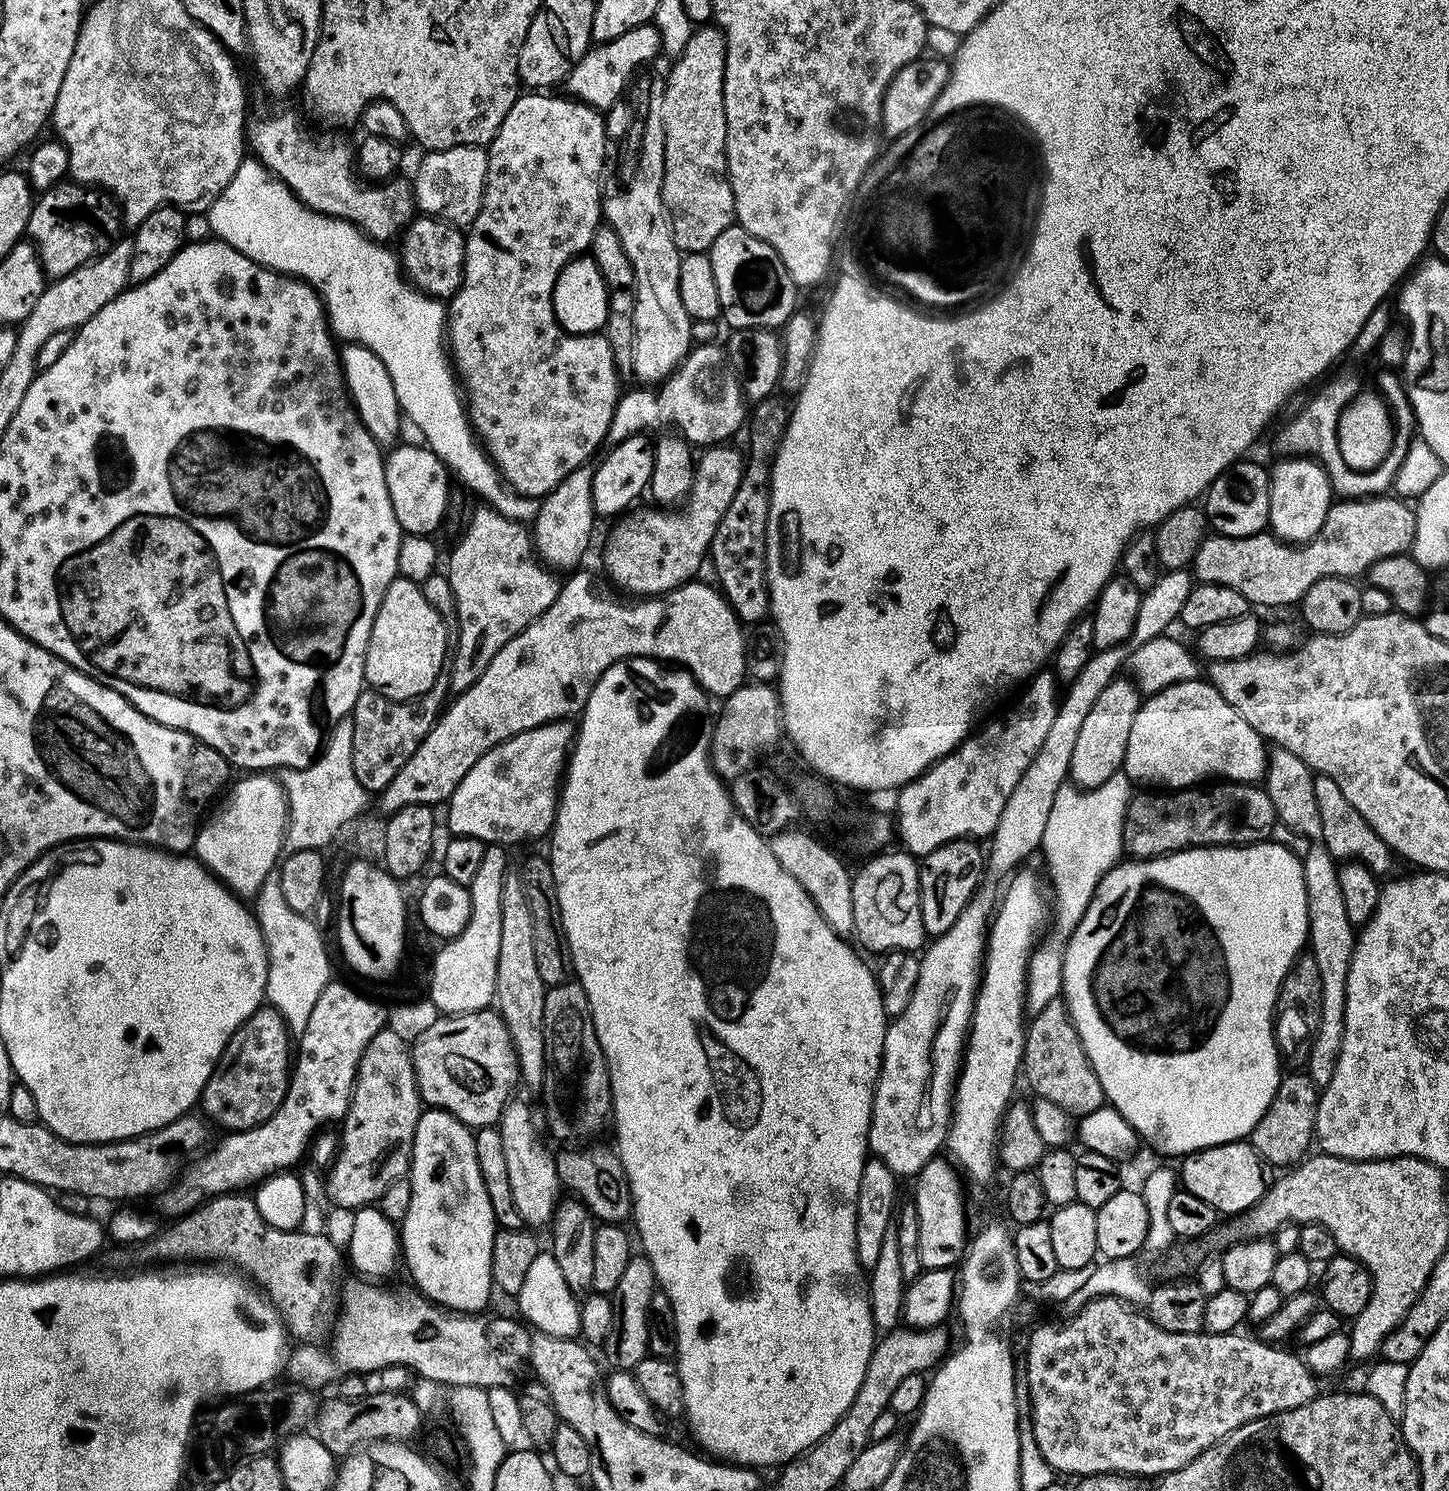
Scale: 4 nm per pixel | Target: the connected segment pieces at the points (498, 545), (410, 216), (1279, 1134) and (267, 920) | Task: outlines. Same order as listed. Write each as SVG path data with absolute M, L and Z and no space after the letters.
M479 506L472 512L464 533L456 540L452 553L447 553L446 575L450 590L454 590L454 602L458 606L458 634L454 637L454 651L450 656L450 671L447 673L448 687L453 693L465 692L490 666L494 654L506 646L526 626L530 626L558 598L561 577L545 566L532 543L532 533L521 521L502 518L492 508Z
M276 112L273 116L264 116L247 125L246 144L251 155L274 173L307 208L321 212L323 216L336 216L355 224L369 240L392 242L412 223L417 211L416 197L411 183L399 178L386 179L383 182L365 182L358 175L354 163L354 148L344 140L311 140L300 129L296 116L292 112Z
M1285 1075L1281 1079L1276 1097L1270 1102L1264 1117L1257 1122L1250 1137L1250 1143L1260 1153L1261 1160L1269 1165L1277 1164L1280 1170L1284 1170L1301 1163L1309 1155L1308 1147L1314 1144L1317 1103L1318 1087L1309 1075Z
M276 874L268 876L266 882L262 882L260 895L254 900L254 915L268 955L268 973L264 987L267 1003L279 1012L289 1033L298 1038L306 1030L306 1022L310 1022L314 1002L318 1002L322 990L333 979L324 936L312 918L298 910L290 910L282 895L282 882Z

